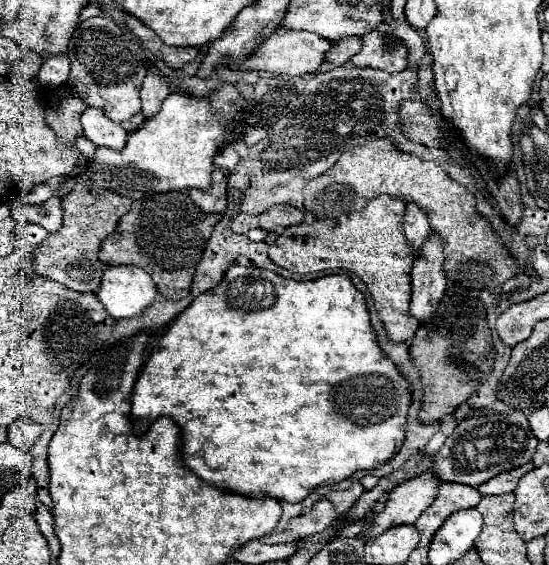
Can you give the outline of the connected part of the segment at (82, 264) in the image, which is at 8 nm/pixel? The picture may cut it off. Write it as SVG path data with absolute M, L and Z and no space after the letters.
M79 175L73 191L61 199L63 225L59 231L49 233L47 239L35 247L33 271L35 275L49 281L57 281L73 291L95 293L99 289L99 279L103 273L103 265L97 259L97 251L101 247L101 241L117 229L119 219L131 209L131 199L115 195L113 191L103 191L103 195L95 199L85 189L87 179L87 175Z

